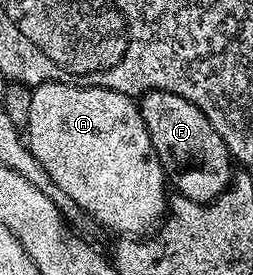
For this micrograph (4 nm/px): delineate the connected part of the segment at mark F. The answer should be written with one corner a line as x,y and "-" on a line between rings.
165,91
144,92
139,96
138,106
146,133
150,135
150,145
154,147
167,182
176,186
175,194
199,203
218,198
232,181
234,160
222,137
218,137
218,129
206,121
202,109
186,101
186,97

